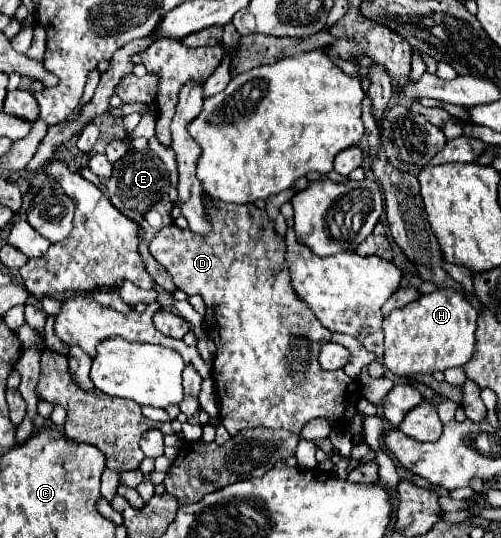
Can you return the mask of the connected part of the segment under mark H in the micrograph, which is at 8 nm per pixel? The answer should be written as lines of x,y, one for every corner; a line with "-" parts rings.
436,289
434,293
420,295
416,301
394,309
384,319
384,365
402,377
462,367
474,351
476,319
476,309
460,291

